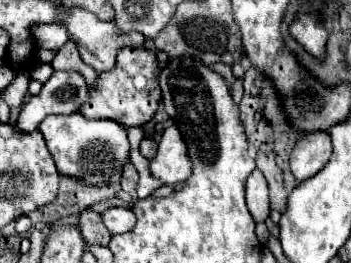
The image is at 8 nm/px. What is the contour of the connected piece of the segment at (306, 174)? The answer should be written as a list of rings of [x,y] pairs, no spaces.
[[[310,132],[296,144],[290,154],[290,170],[298,182],[318,174],[332,156],[332,142],[328,132]]]

